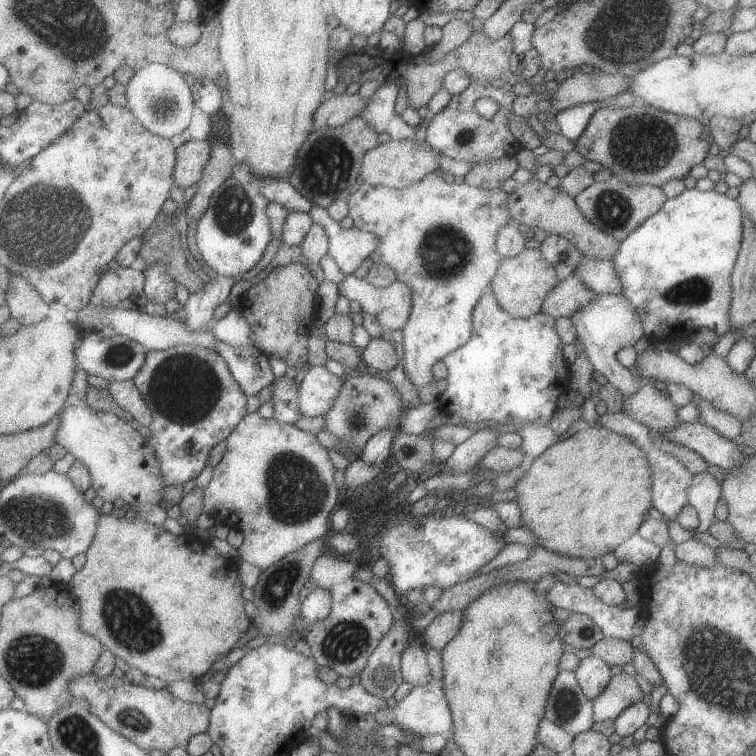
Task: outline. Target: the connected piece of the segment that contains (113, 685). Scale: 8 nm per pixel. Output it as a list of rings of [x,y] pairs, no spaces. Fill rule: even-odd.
[[[91,672],[73,678],[67,690],[73,699],[87,700],[88,710],[93,716],[146,753],[149,750],[166,752],[171,748],[183,749],[191,736],[205,733],[209,726],[210,710],[204,703],[189,704],[175,698],[167,689],[156,690],[131,684],[126,674],[121,678],[112,674],[97,677]]]

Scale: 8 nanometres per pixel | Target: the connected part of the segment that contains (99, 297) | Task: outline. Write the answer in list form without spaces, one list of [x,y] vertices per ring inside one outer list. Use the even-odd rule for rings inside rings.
[[[120,266],[116,270],[108,270],[93,288],[89,306],[143,312],[147,302],[143,282],[143,273],[131,267]]]

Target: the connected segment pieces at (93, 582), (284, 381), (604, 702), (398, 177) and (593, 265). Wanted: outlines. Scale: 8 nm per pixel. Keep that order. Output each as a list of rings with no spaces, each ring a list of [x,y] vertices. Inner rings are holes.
[[[99,511],[95,534],[84,554],[86,555],[85,564],[79,571],[73,573],[68,584],[71,594],[75,597],[80,608],[77,626],[79,626],[79,630],[83,634],[93,636],[113,656],[118,656],[121,660],[127,662],[131,668],[137,668],[143,675],[155,676],[166,683],[173,681],[201,681],[209,674],[211,664],[223,660],[239,641],[239,638],[247,632],[247,628],[251,624],[251,620],[247,618],[243,610],[245,600],[241,597],[242,584],[239,580],[236,560],[221,556],[221,553],[208,541],[194,539],[188,533],[173,536],[162,525],[149,524],[142,518],[131,514],[116,518],[111,513],[101,514]]]
[[[291,372],[283,376],[273,378],[269,384],[270,401],[273,404],[272,419],[281,424],[294,424],[301,414],[299,414],[296,384]]]
[[[620,672],[612,674],[605,690],[592,702],[593,723],[597,721],[614,721],[627,706],[641,702],[639,686],[633,676]]]
[[[389,139],[379,143],[375,148],[364,152],[359,176],[369,186],[385,186],[387,188],[405,188],[413,182],[419,182],[423,176],[431,174],[438,168],[440,154],[433,150],[426,141]]]
[[[581,257],[581,262],[574,270],[579,280],[597,295],[622,294],[621,282],[610,260],[595,260]]]

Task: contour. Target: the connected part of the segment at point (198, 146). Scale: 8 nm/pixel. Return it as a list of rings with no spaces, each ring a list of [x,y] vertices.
[[[190,140],[177,146],[174,150],[176,161],[173,169],[173,186],[179,189],[195,186],[201,178],[203,166],[209,160],[210,143],[207,140]]]

